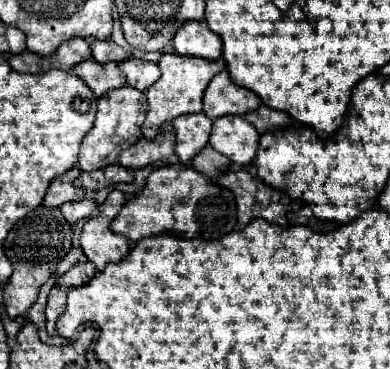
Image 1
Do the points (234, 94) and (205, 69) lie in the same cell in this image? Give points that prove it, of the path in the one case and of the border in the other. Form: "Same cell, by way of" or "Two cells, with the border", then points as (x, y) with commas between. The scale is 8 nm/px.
Two cells, with the border (203, 112), (203, 94), (206, 90), (206, 87), (210, 84), (210, 81), (218, 73), (227, 70)

